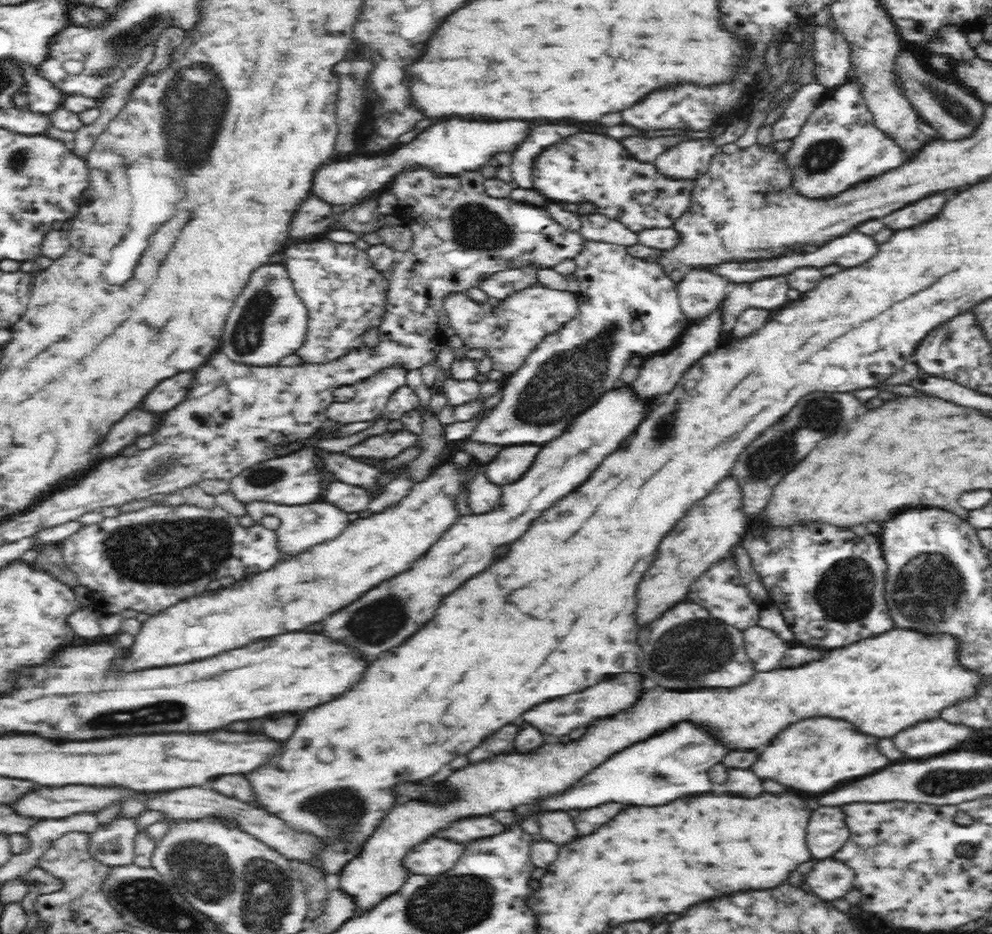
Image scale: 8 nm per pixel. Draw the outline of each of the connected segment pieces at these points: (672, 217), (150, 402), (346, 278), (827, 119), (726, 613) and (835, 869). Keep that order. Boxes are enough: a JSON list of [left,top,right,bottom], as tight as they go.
[[534,132,694,232],[142,372,193,415],[284,240,387,364],[787,78,910,198],[686,557,762,631],[806,858,854,901]]

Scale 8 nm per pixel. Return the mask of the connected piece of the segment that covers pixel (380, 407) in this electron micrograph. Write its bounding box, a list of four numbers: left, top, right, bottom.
[326,368,407,427]

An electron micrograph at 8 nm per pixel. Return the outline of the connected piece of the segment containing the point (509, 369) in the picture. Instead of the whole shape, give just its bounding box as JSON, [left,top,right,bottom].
[443,284,579,377]

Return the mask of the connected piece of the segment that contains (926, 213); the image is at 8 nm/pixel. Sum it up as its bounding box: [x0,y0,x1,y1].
[880,194,948,230]

